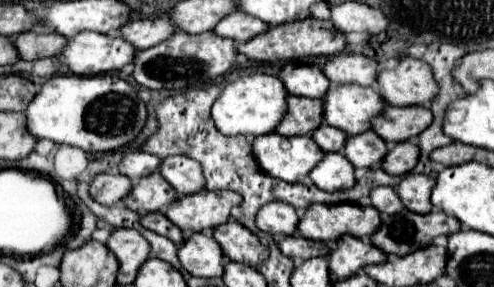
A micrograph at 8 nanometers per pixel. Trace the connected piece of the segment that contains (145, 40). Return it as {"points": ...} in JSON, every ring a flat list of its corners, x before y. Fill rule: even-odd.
{"points":[[158,17,158,19,144,19,144,21,132,21,124,25,118,35,126,37,136,49,144,51,160,41,166,41,176,31,176,25,168,21,168,17]]}

